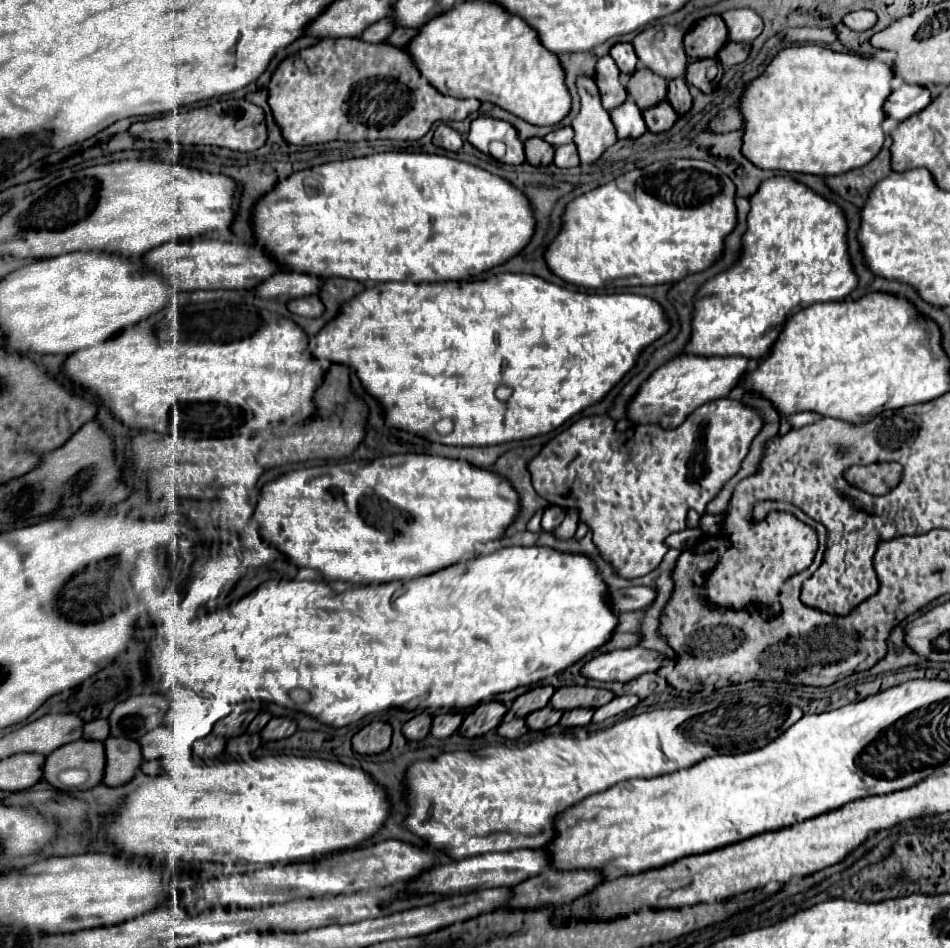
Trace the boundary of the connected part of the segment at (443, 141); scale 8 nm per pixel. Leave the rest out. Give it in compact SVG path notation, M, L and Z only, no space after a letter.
M440 125L436 127L434 131L434 145L442 147L442 149L448 149L448 151L458 151L462 147L462 137L458 131L450 129L448 125Z

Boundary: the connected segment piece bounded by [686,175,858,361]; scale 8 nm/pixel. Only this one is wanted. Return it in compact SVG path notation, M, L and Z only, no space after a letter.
M774 175L770 179L766 179L760 189L750 197L750 215L748 215L748 231L744 235L744 253L742 253L742 259L732 267L728 269L726 273L720 273L716 275L714 279L710 279L708 283L704 283L696 295L696 311L694 311L694 321L692 321L692 327L694 327L694 333L692 333L692 339L686 347L686 353L694 353L694 355L706 355L706 357L728 357L728 355L744 355L752 361L756 361L758 357L762 357L764 353L770 351L770 347L774 345L774 341L778 339L778 335L782 333L784 329L784 323L796 315L798 311L814 305L814 303L824 303L824 301L842 301L846 299L856 287L858 287L858 275L854 271L854 265L850 261L850 253L848 253L848 221L846 221L846 213L842 211L840 205L824 199L822 195L814 193L808 185L792 179L790 175Z

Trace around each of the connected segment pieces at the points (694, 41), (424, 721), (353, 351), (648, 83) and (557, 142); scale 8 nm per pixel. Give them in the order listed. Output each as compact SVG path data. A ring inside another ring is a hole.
M716 15L700 19L684 35L686 53L694 59L716 57L726 43L728 43L728 29L726 29L722 17L716 17Z
M420 713L416 717L412 717L408 723L404 723L402 731L404 735L410 739L410 741L418 741L418 739L424 739L426 735L430 735L430 729L432 729L432 715L428 713Z
M498 273L484 281L436 281L436 283L378 283L364 289L360 295L350 299L342 305L342 311L336 319L332 319L316 337L314 337L314 355L328 363L344 363L356 371L362 385L368 393L372 393L386 409L386 421L398 429L412 431L420 437L428 437L430 441L444 443L444 445L500 445L506 441L528 439L536 435L546 435L560 425L564 425L574 415L582 413L586 407L600 403L620 381L622 377L636 365L640 353L658 341L662 335L670 331L670 321L664 307L644 295L630 295L630 293L614 293L614 295L598 295L598 293L582 293L572 291L560 285L554 285L538 275L524 275L524 273ZM498 385L506 385L512 389L508 401L498 401L494 397L494 389ZM442 417L450 417L454 423L452 433L440 435L434 429L434 423Z
M638 67L628 81L628 95L636 101L642 111L646 111L666 99L668 83L656 73L648 73L648 69Z
M560 127L560 129L556 129L556 131L550 131L544 139L546 139L548 143L552 143L554 147L560 147L560 145L572 143L572 137L574 137L572 127Z

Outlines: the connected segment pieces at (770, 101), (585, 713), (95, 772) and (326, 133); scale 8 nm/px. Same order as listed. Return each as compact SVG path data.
M818 45L782 49L768 69L746 87L740 101L744 113L744 157L762 169L814 175L840 175L868 165L886 141L886 133L882 131L882 123L888 119L884 101L892 93L892 77L894 67L890 63L862 57L858 53L836 53Z
M572 709L572 711L566 711L566 713L562 715L560 723L566 725L566 727L586 725L586 723L590 723L592 715L594 715L594 709Z
M72 741L56 753L50 753L46 757L46 767L44 767L44 779L54 785L60 791L66 791L66 787L58 781L58 773L64 769L86 769L90 773L90 779L86 783L86 789L98 785L104 775L104 743L102 741Z
M360 37L322 39L318 45L304 51L304 63L308 65L308 71L298 71L292 61L284 61L268 85L268 105L272 107L286 141L294 145L316 145L334 139L420 139L436 121L462 121L480 107L478 99L454 99L442 95L430 81L426 81L426 77L422 77L406 47L366 43L360 41Z

